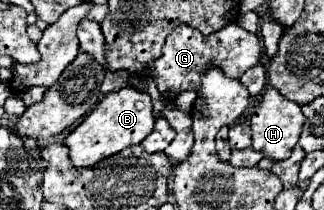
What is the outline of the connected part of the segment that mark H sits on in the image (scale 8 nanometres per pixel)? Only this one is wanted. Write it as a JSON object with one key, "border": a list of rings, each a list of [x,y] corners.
{"border":[[[268,87],[250,117],[252,149],[262,153],[264,157],[270,157],[272,161],[282,161],[290,157],[290,151],[298,143],[298,137],[302,133],[302,123],[304,123],[304,115],[300,111],[300,105],[294,101],[288,101],[276,89]]]}

